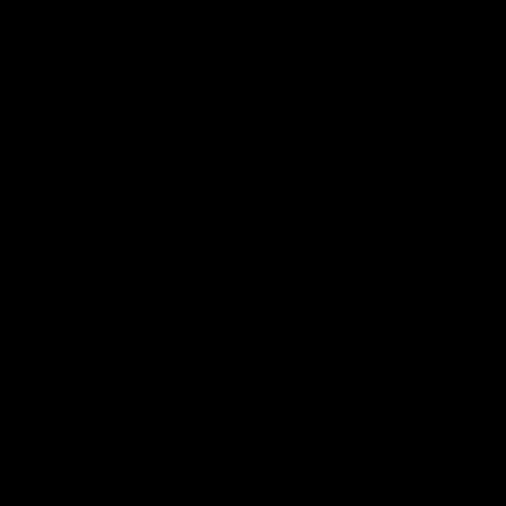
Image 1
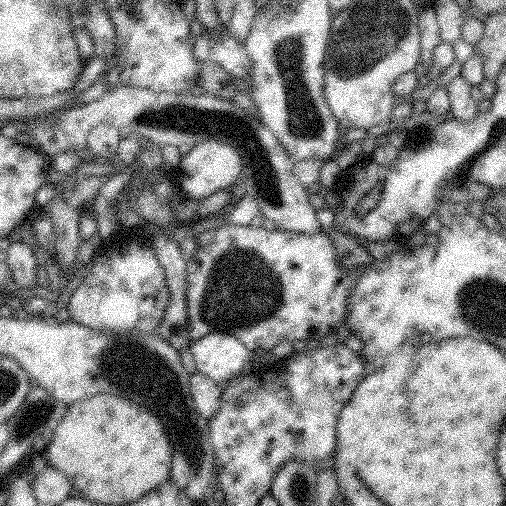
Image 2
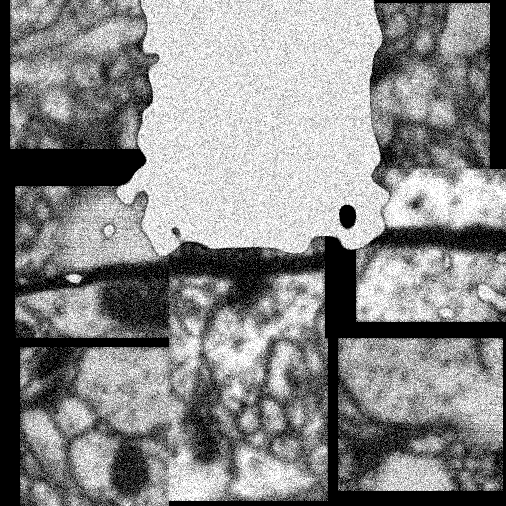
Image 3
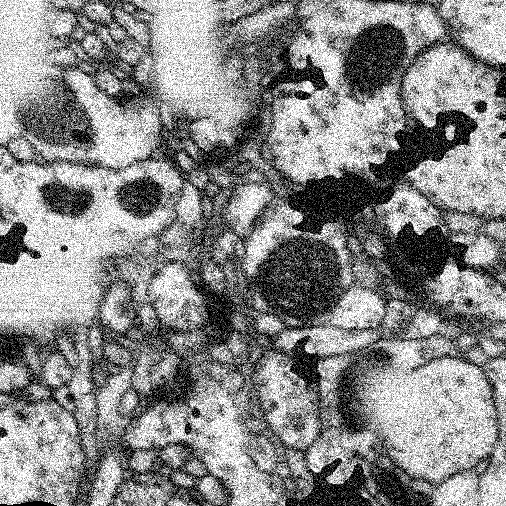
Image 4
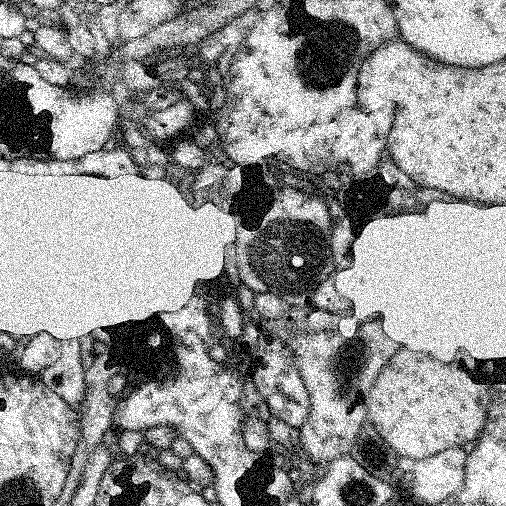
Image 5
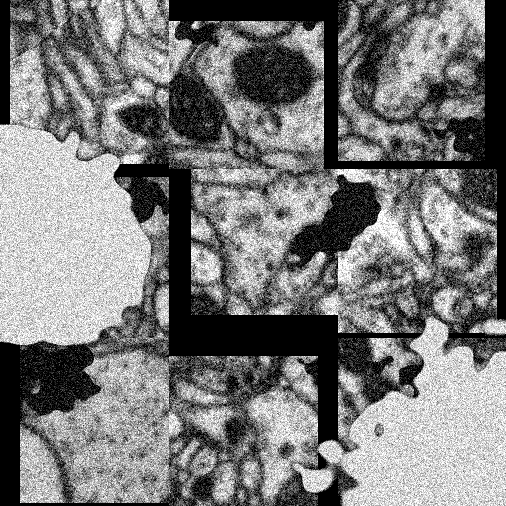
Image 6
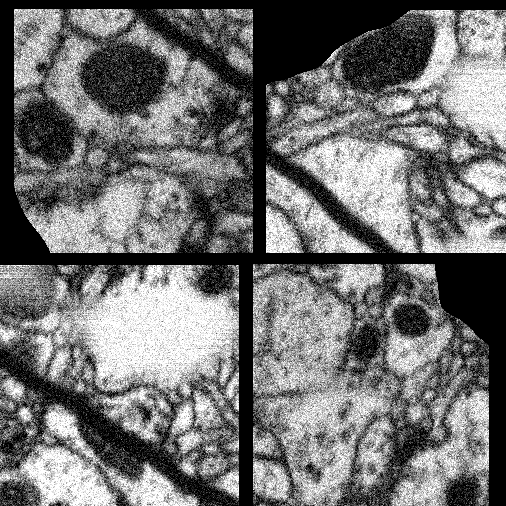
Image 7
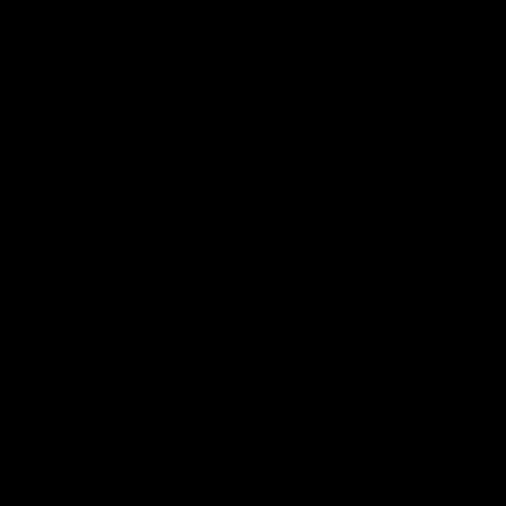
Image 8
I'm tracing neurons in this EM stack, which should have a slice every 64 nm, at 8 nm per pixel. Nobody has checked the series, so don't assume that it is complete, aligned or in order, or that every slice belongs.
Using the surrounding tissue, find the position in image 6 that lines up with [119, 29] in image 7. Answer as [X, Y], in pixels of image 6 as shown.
[279, 28]

